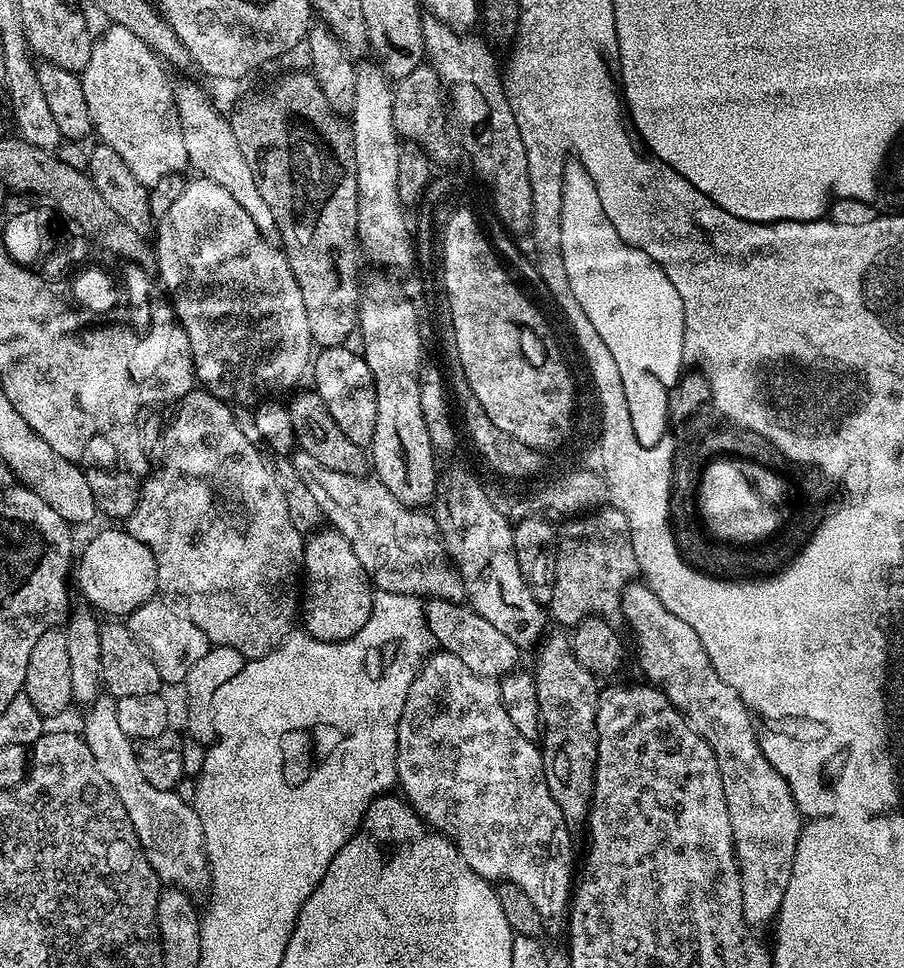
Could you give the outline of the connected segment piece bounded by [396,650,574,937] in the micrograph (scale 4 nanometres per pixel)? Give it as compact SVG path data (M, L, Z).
M443 650L433 651L432 655L425 660L420 672L414 678L410 686L410 694L406 694L406 702L402 706L402 718L398 726L398 742L396 743L396 779L407 803L412 805L413 810L423 818L429 828L435 832L443 832L452 845L460 851L462 858L466 858L466 866L474 870L484 880L489 882L503 882L518 886L530 902L542 914L542 926L545 933L550 937L565 931L569 923L568 909L570 897L574 891L574 868L572 872L572 840L573 833L568 831L568 824L562 818L562 810L558 810L558 802L550 794L550 786L546 786L546 774L544 773L544 758L541 749L533 741L522 738L518 734L514 722L510 722L510 714L506 714L506 706L502 706L500 686L496 680L487 680L485 676L474 674L474 670L467 668L454 654Z

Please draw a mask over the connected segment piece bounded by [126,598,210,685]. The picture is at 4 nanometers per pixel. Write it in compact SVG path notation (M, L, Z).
M153 598L144 605L138 606L127 617L126 623L136 641L143 644L145 650L152 655L154 666L158 666L161 681L165 685L183 685L187 681L194 662L198 662L198 658L202 658L202 654L206 654L210 647L206 634L202 634L202 630L198 630L198 626L194 626L190 618L176 611L163 598Z

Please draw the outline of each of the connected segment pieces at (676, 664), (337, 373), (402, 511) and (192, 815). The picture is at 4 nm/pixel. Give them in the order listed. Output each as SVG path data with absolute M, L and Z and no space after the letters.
M629 582L625 586L620 599L619 615L624 616L625 622L632 627L636 652L640 655L640 668L644 671L643 679L666 694L670 703L684 713L694 731L714 750L714 758L718 758L722 790L726 794L726 806L730 810L732 840L736 844L736 865L740 867L744 917L753 926L771 925L780 912L782 898L790 882L790 870L794 870L794 850L802 827L802 817L790 794L790 786L786 778L782 778L782 774L778 774L778 770L770 766L766 754L762 754L752 713L744 705L734 686L726 686L726 682L718 678L718 670L714 670L710 654L706 654L706 646L702 646L702 638L694 634L694 629L688 623L682 622L678 614L670 614L670 610L666 610L666 606L658 602L658 594L651 592L644 582Z
M351 347L320 348L315 353L310 376L316 379L314 391L326 402L330 418L338 422L342 434L350 438L362 449L367 449L374 438L374 426L378 422L378 398L370 366L359 351L351 352Z
M299 450L293 451L290 459L298 478L306 482L310 495L317 500L324 520L350 542L362 570L379 591L465 603L464 583L444 551L435 515L407 508L375 479L326 470L310 454Z
M107 694L97 696L85 712L88 713L84 716L82 735L86 746L90 746L90 754L94 754L94 762L98 762L102 778L114 786L114 794L118 794L122 806L126 806L126 814L130 814L134 834L138 834L138 842L146 854L146 862L150 862L161 885L180 888L189 894L207 893L210 888L208 855L202 822L195 807L189 801L187 804L179 796L179 791L158 790L158 786L150 786L150 782L146 782L142 770L138 770L136 744L119 726L113 697Z

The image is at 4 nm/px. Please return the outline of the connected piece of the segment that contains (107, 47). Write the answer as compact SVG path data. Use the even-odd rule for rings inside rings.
M109 23L107 27L108 29L101 36L99 33L95 37L92 45L92 53L90 54L90 62L86 62L84 71L80 76L82 90L86 94L86 110L90 110L92 127L95 135L98 137L99 143L110 146L110 150L115 150L122 158L122 162L126 162L126 166L130 166L130 171L133 172L134 178L138 178L138 182L151 186L157 184L161 178L166 178L168 174L174 174L175 172L183 173L189 167L188 155L186 154L186 138L182 138L182 122L180 121L178 106L176 105L174 84L168 81L167 74L169 75L169 73L166 71L165 65L162 63L160 57L153 54L150 46L146 46L146 42L142 42L142 38L137 38L135 34L130 34L130 30L126 30L126 26Z

